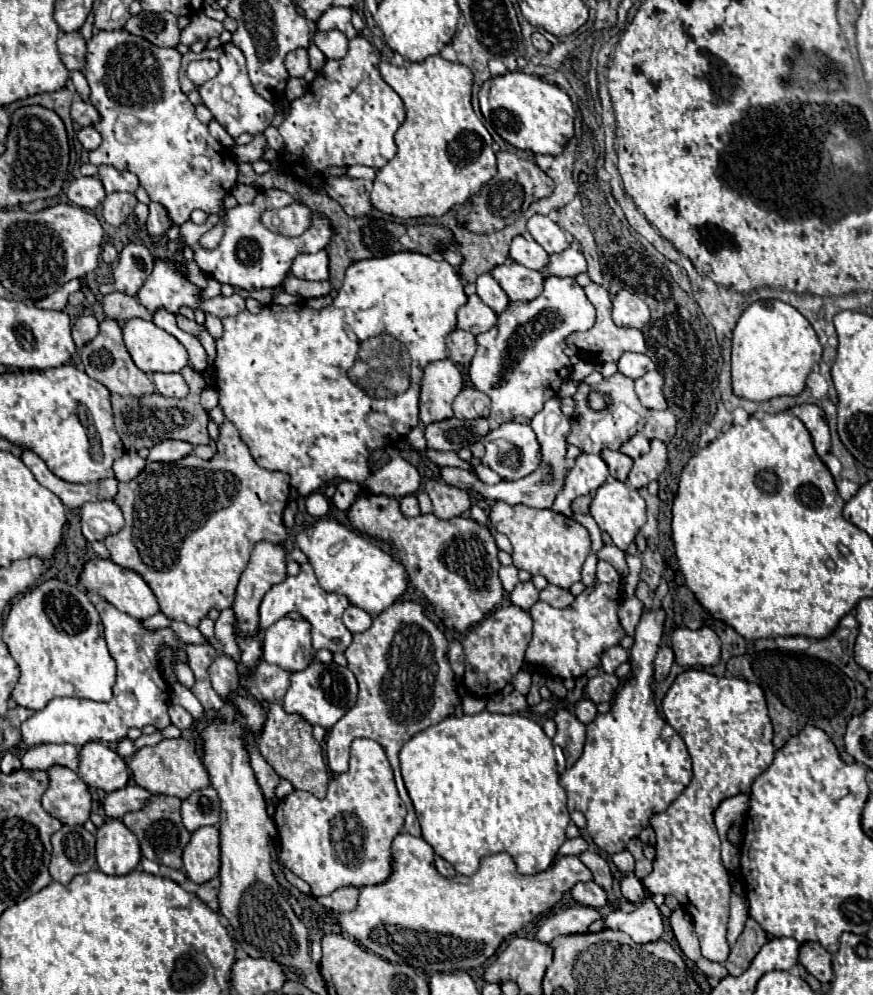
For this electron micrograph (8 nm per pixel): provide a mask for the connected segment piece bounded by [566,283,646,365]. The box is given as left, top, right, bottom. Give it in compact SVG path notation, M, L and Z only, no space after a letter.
M590 283L584 287L584 293L588 297L588 301L594 305L596 309L596 323L592 329L588 329L586 333L572 333L566 343L568 347L582 359L582 361L590 361L594 365L602 365L602 363L608 363L608 361L618 361L622 353L626 351L636 351L636 353L646 353L646 341L644 341L644 335L642 331L636 331L636 329L630 329L630 327L618 327L614 325L610 313L612 313L612 301L610 301L610 295L608 295L608 289L598 285L598 283Z

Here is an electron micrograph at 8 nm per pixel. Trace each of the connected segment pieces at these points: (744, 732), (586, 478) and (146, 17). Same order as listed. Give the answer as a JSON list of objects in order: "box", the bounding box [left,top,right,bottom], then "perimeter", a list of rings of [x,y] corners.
[{"box":[642,669,774,963],"perimeter":[[[686,669],[676,677],[676,681],[672,683],[672,687],[668,689],[662,701],[662,713],[666,721],[684,739],[688,753],[692,757],[694,777],[672,805],[664,813],[656,813],[650,821],[656,833],[656,861],[652,873],[642,883],[652,895],[662,893],[662,895],[676,897],[682,909],[694,919],[702,955],[710,961],[722,963],[728,959],[730,953],[730,945],[726,941],[726,929],[728,929],[728,903],[730,903],[732,885],[730,885],[730,873],[724,869],[720,859],[720,837],[716,833],[712,813],[724,799],[734,797],[738,793],[750,793],[752,781],[772,765],[774,761],[772,723],[768,717],[764,693],[756,683],[738,677],[716,677],[702,669]]]},{"box":[552,453,610,517],"perimeter":[[[582,453],[576,459],[576,465],[570,469],[566,477],[566,487],[564,491],[556,497],[552,509],[556,513],[562,513],[566,517],[572,517],[572,501],[580,495],[590,495],[594,493],[600,485],[606,483],[610,477],[608,467],[600,455],[588,455]]]},{"box":[126,11,180,47],"perimeter":[[[142,11],[128,19],[126,31],[148,39],[158,47],[176,47],[180,43],[180,29],[176,15],[172,13],[148,13]]]}]

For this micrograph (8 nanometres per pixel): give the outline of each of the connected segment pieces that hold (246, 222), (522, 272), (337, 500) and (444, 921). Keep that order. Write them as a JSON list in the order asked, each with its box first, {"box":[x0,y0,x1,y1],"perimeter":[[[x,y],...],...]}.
[{"box":[180,189,334,291],"perimeter":[[[260,189],[256,199],[250,205],[236,205],[236,207],[228,209],[226,223],[224,223],[226,225],[224,239],[212,251],[202,249],[198,245],[198,239],[200,239],[200,235],[204,235],[210,227],[214,227],[220,221],[216,215],[208,215],[204,225],[194,225],[192,221],[182,223],[180,225],[180,235],[182,235],[184,243],[194,251],[194,261],[198,263],[198,267],[202,269],[202,273],[206,277],[212,277],[218,283],[228,283],[232,287],[246,289],[246,291],[274,289],[290,273],[290,267],[292,267],[292,261],[296,259],[296,255],[316,253],[316,251],[324,249],[330,243],[332,235],[334,235],[330,219],[320,215],[320,213],[314,213],[314,211],[312,211],[312,217],[310,217],[310,227],[300,237],[284,237],[284,235],[274,233],[274,231],[264,227],[262,209],[286,207],[286,205],[292,205],[292,203],[296,203],[296,199],[290,193],[282,191],[282,189]]]},{"box":[492,261,544,301],"perimeter":[[[514,261],[492,269],[492,277],[506,291],[510,301],[532,301],[544,287],[544,275],[540,271],[522,267]]]},{"box":[332,481,362,509],"perimeter":[[[340,481],[336,485],[336,493],[332,497],[332,503],[338,507],[338,509],[348,509],[356,497],[362,493],[362,487],[358,483],[348,483],[348,481]]]},{"box":[322,835,592,975],"perimeter":[[[396,835],[396,839],[392,841],[392,875],[380,883],[380,885],[368,885],[368,887],[362,887],[360,889],[360,897],[358,897],[358,907],[354,911],[348,911],[348,913],[338,913],[338,911],[326,911],[326,915],[322,917],[322,923],[328,923],[328,925],[336,925],[340,923],[340,927],[352,935],[356,941],[360,941],[366,949],[370,949],[372,953],[388,959],[390,963],[406,963],[414,969],[422,969],[426,975],[432,975],[432,973],[438,973],[438,971],[470,971],[470,969],[476,969],[476,967],[482,967],[494,953],[496,949],[500,947],[500,943],[510,937],[510,935],[516,935],[526,923],[530,923],[534,917],[538,917],[540,913],[548,911],[550,907],[554,907],[564,893],[568,893],[578,881],[590,881],[592,879],[592,871],[580,861],[580,857],[560,857],[556,859],[556,863],[544,871],[544,873],[536,873],[536,875],[520,875],[516,871],[516,865],[512,861],[512,857],[508,853],[496,853],[496,855],[488,855],[482,859],[480,863],[480,869],[470,875],[470,877],[464,877],[464,875],[456,875],[456,877],[442,877],[436,869],[434,869],[434,849],[422,839],[422,837],[412,837],[412,835]]]}]

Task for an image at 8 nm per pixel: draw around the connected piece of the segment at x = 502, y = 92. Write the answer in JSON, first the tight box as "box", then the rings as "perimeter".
{"box":[478,71,574,157],"perimeter":[[[514,71],[492,77],[480,87],[478,99],[486,123],[516,149],[554,157],[560,155],[564,145],[574,137],[574,103],[564,91],[538,75]]]}

